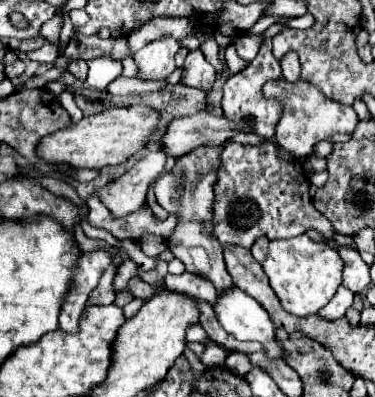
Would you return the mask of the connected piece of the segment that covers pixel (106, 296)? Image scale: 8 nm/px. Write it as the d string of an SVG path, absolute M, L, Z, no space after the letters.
M109 265L99 281L99 285L93 289L93 293L89 293L91 297L87 299L87 305L109 305L113 303L115 297L115 289L113 289L113 277L117 275L117 267Z

